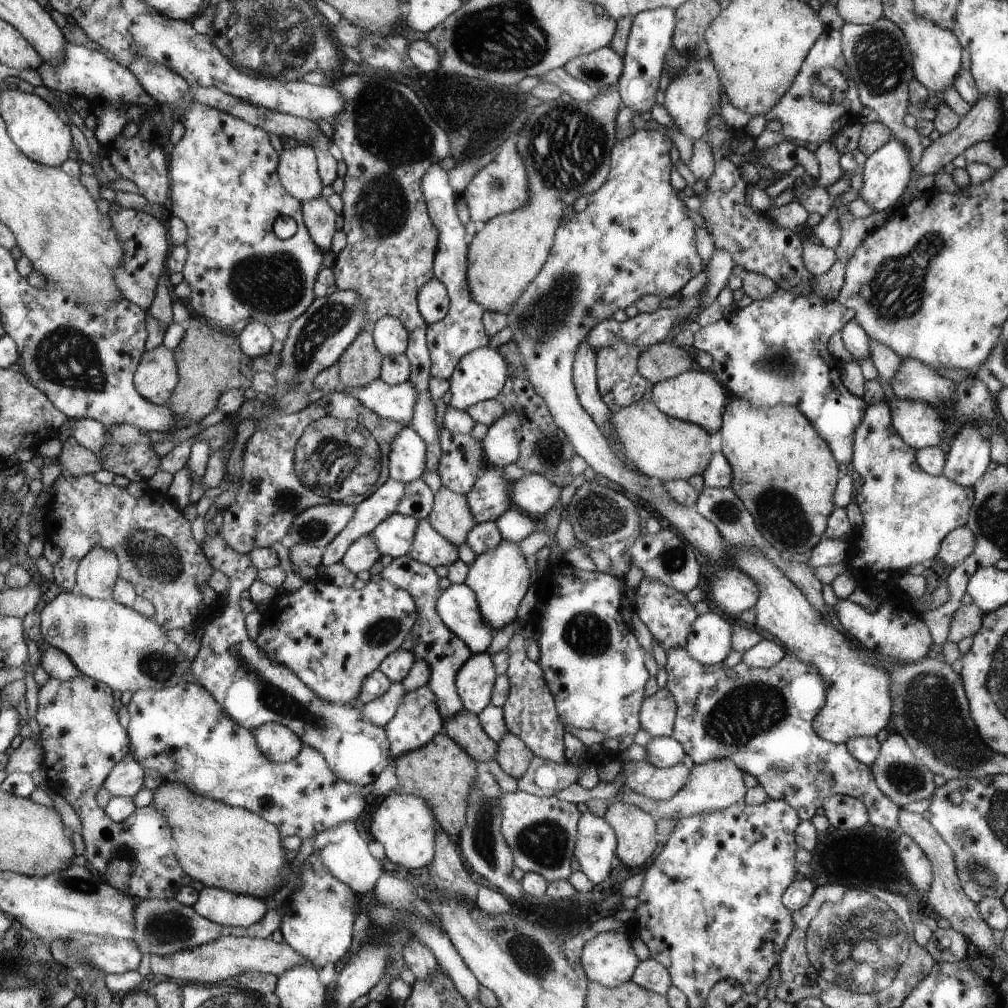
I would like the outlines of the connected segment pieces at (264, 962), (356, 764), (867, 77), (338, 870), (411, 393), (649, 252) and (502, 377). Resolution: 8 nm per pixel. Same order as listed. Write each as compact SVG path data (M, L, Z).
M220 936L220 938L216 938L204 946L180 950L174 956L165 956L165 959L170 964L170 972L166 974L166 978L211 985L218 985L218 982L224 982L228 978L249 972L280 976L280 974L286 974L286 970L294 970L294 966L302 966L302 964L312 966L317 971L320 970L318 966L314 966L310 962L310 958L306 958L300 951L294 950L289 943L258 937Z
M218 532L215 536L206 534L202 550L205 550L206 558L210 559L214 570L228 576L230 588L224 608L205 627L201 647L192 664L192 674L196 680L217 699L225 713L246 730L253 732L268 723L285 726L298 736L304 746L321 751L338 778L356 786L371 785L392 763L385 728L370 722L357 701L346 706L324 702L294 674L294 670L266 654L248 636L244 612L239 605L240 594L249 590L256 580L257 568L250 562L248 554L230 548Z
M882 17L869 25L857 25L844 23L840 29L842 35L842 50L846 62L848 62L848 78L858 87L858 98L868 108L872 108L879 116L881 123L893 131L893 136L904 142L912 168L920 162L924 148L920 141L921 135L914 129L907 127L905 117L908 113L908 84L914 80L912 70L912 52L908 50L906 36L902 30Z
M344 822L341 826L322 830L316 835L314 852L322 860L326 870L332 872L334 878L353 888L357 894L372 892L375 889L376 881L384 870L384 860L374 857L368 849L368 843L360 836L360 827L354 822Z
M378 379L362 388L343 386L341 390L358 398L366 407L374 411L374 414L408 425L411 423L418 400L418 390L410 380L390 386Z
M648 129L638 130L615 142L611 150L612 168L609 180L587 196L588 205L585 210L561 218L552 255L534 278L534 282L528 285L520 300L506 312L506 327L511 329L511 341L518 346L524 360L524 370L518 377L528 380L534 386L534 392L544 398L554 424L564 432L574 452L582 456L592 470L600 472L604 478L621 485L628 494L642 500L644 507L650 506L658 514L662 514L676 530L681 531L682 538L686 538L702 556L710 558L713 572L716 572L724 566L728 568L734 565L730 560L734 556L730 554L729 545L717 526L710 522L710 519L698 514L695 508L682 506L682 503L670 498L668 490L658 478L642 476L638 470L632 470L618 458L616 452L610 448L605 434L602 434L594 419L590 418L589 411L581 405L576 383L573 381L573 365L577 360L578 349L596 325L612 318L616 310L625 310L649 295L661 300L679 296L686 283L704 268L694 244L695 220L688 216L682 200L676 196L676 189L670 184L672 160L668 156L668 150L671 147L672 141L668 140L667 136L662 136L662 132Z
M489 345L474 349L458 361L453 376L448 379L453 398L447 407L465 411L471 406L477 405L478 402L500 397L509 377L508 363L497 349L491 348Z

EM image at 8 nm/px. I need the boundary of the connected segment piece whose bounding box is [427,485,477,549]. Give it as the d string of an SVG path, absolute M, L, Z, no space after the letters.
M443 486L434 494L433 512L427 517L434 530L439 531L458 549L462 547L469 532L477 525L468 499Z

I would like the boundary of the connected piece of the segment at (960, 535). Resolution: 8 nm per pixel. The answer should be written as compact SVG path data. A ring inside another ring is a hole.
M964 525L954 529L945 537L937 555L946 566L955 566L964 562L974 552L974 548L976 548L974 530L970 530L968 526Z

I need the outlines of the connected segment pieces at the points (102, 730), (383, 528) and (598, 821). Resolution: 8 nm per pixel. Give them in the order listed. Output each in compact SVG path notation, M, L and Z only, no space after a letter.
M78 674L72 680L58 680L48 678L39 688L39 703L36 712L44 746L44 758L41 768L46 772L46 782L54 788L56 793L75 810L82 822L82 835L84 840L83 855L93 868L99 868L101 877L118 890L129 894L133 898L144 900L144 898L174 899L178 888L188 886L192 879L182 870L182 866L176 860L174 854L174 843L170 824L161 812L156 812L152 805L137 808L134 814L130 814L124 822L115 823L104 812L103 808L96 802L96 792L105 784L110 770L124 761L128 754L129 734L118 721L116 707L114 706L113 690L106 683L98 682L89 675Z
M394 513L383 520L372 531L372 538L376 548L382 556L400 558L413 549L413 542L417 536L418 525L421 522L412 516Z
M589 811L581 814L577 825L576 856L580 870L593 884L608 878L612 870L617 837L614 831L604 817L594 816Z

